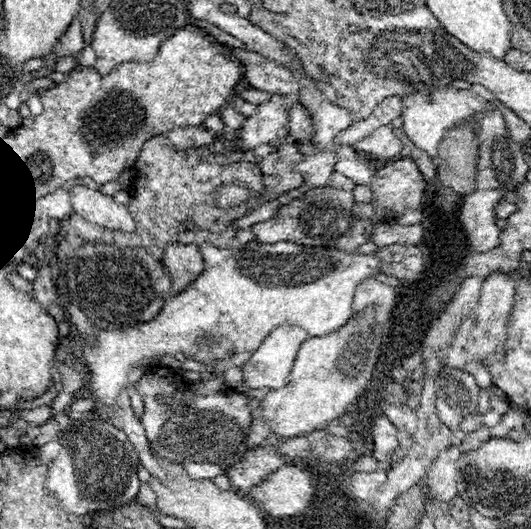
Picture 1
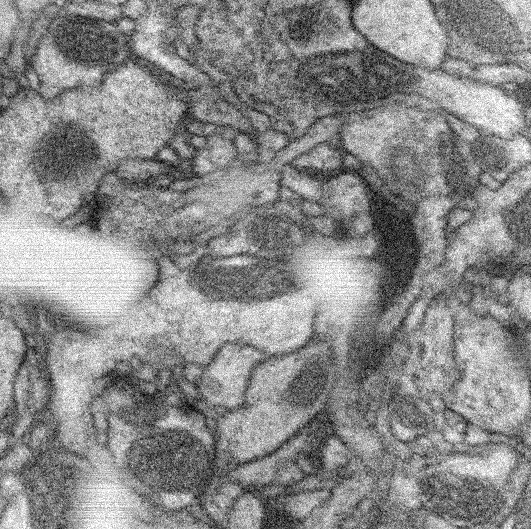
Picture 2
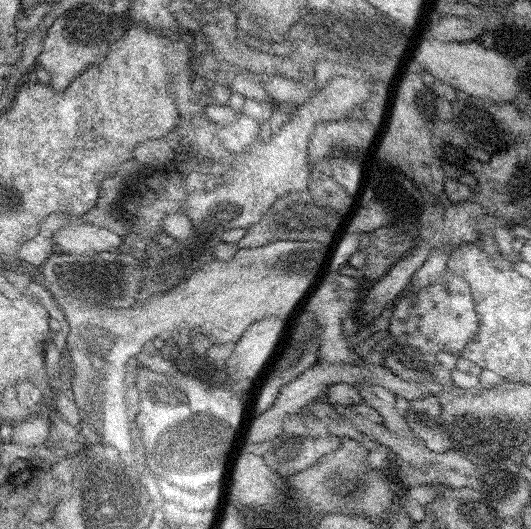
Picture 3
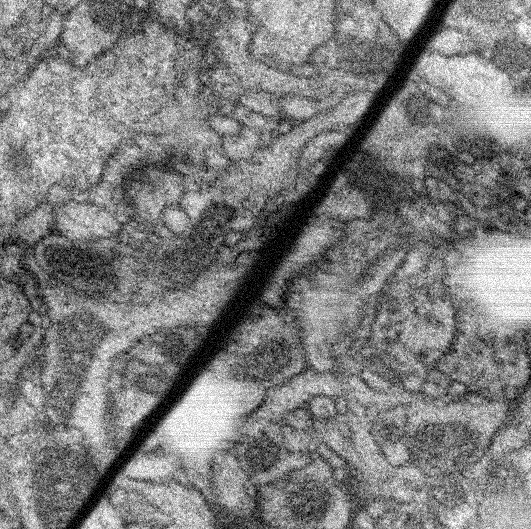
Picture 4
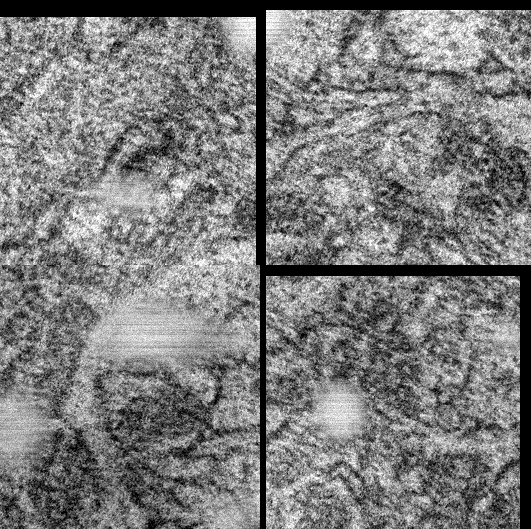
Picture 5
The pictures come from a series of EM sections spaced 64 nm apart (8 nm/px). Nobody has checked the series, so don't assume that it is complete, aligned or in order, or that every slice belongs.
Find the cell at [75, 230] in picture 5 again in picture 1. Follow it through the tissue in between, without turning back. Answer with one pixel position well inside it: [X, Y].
[85, 201]

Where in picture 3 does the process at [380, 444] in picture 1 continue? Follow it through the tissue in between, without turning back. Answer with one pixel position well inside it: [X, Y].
[343, 394]

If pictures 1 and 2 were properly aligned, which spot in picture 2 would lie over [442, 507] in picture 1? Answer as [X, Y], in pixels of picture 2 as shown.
[401, 518]

